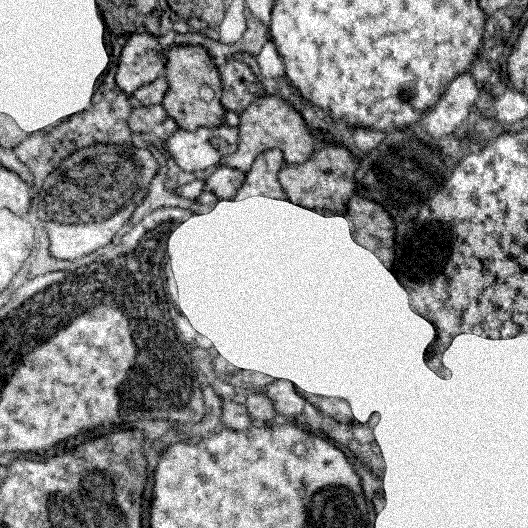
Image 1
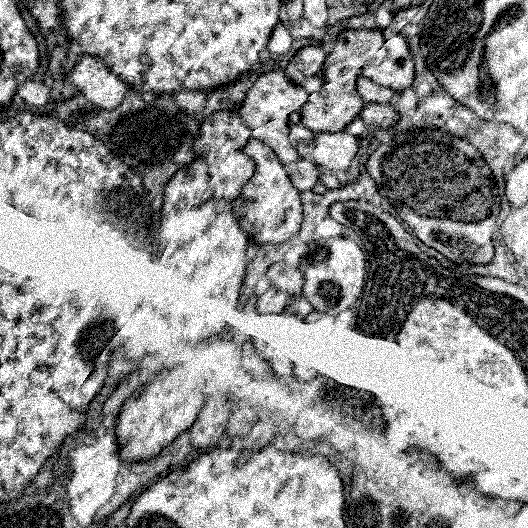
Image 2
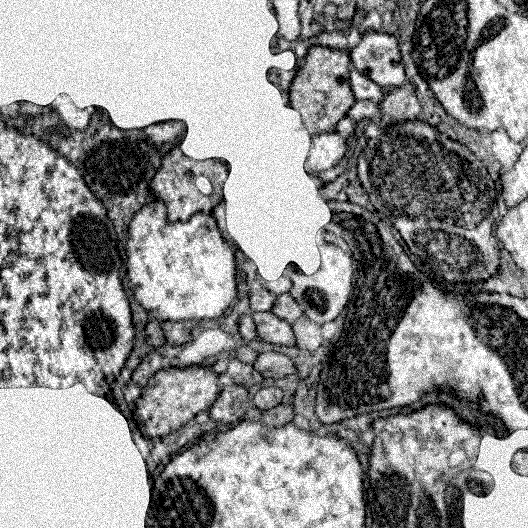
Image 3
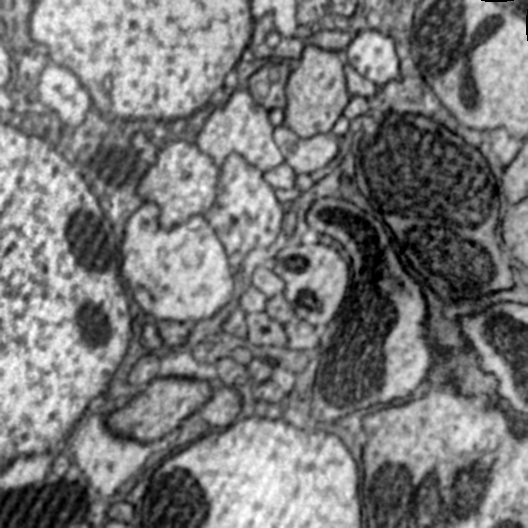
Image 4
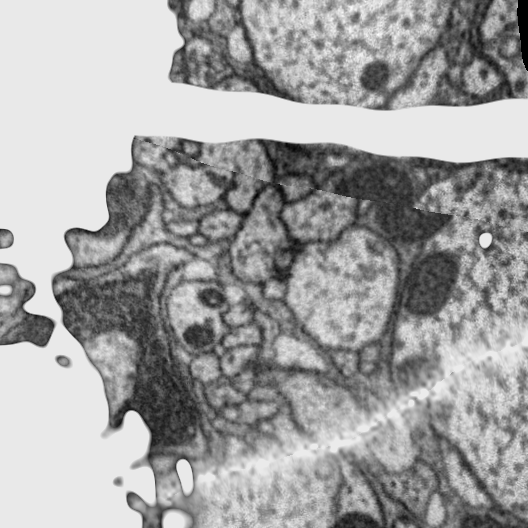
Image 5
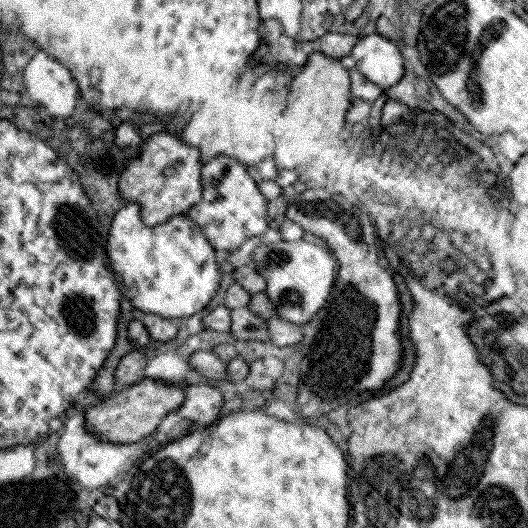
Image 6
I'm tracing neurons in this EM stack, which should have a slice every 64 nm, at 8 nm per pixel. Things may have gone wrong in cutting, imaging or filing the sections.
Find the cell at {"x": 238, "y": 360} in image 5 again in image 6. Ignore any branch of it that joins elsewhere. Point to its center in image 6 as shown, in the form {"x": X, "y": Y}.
{"x": 243, "y": 326}

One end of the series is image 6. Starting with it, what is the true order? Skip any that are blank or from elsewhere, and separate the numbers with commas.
6, 4, 3, 2, 1, 5

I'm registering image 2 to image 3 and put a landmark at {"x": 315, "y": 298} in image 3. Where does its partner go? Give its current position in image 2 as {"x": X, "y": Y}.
{"x": 323, "y": 291}

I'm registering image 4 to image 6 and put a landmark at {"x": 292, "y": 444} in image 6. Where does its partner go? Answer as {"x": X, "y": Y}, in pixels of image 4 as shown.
{"x": 301, "y": 449}

